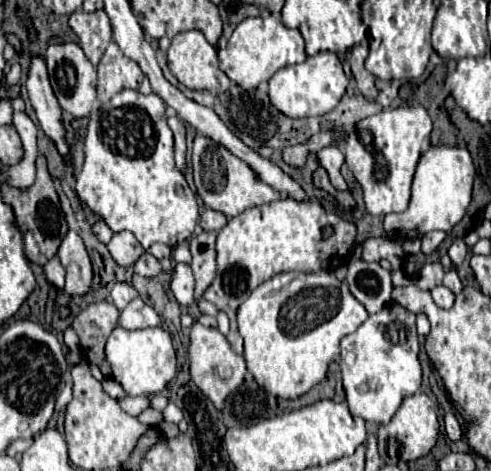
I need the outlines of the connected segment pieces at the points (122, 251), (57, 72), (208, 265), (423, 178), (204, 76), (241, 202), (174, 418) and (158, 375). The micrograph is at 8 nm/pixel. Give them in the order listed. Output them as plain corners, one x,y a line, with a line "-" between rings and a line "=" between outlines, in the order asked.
117,232
113,234
111,242
107,244
113,260
119,264
119,266
133,266
137,262
137,258
145,252
143,246
137,242
137,238
131,234
131,232
=
51,42
47,48
47,68
49,68
49,80
53,86
53,92
65,112
69,112
73,118
85,118
93,112
95,100
97,100
97,72
95,66
89,62
89,58
83,54
83,50
73,42
=
201,232
193,236
189,240
189,246
193,254
191,270
195,276
195,298
199,300
215,276
215,232
=
431,146
419,160
411,202
407,210
399,214
387,214
383,220
383,230
389,238
421,238
431,230
451,232
451,228
465,216
471,202
475,166
467,148
459,146
=
199,30
181,32
171,40
171,48
167,52
167,64
171,74
191,90
207,90
211,94
222,94
230,86
230,79
217,64
217,50
213,48
=
197,134
191,144
191,170
197,194
203,200
203,204
211,210
223,212
227,218
233,218
247,208
279,200
281,196
277,190
261,182
259,176
243,160
239,160
225,146
213,142
203,134
=
169,402
169,404
161,410
161,414
163,414
163,420
165,420
165,422
175,422
175,424
179,424
179,422
183,420
183,412
181,412
173,402
=
117,326
105,344
105,356
111,366
113,380
121,384
127,396
159,394
177,374
173,342
171,342
171,336
163,328
143,328
143,330
131,332

